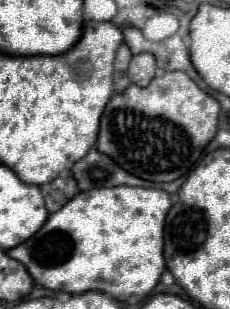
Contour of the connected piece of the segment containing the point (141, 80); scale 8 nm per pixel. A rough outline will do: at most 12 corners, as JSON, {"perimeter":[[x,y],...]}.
{"perimeter":[[136,54],[128,76],[138,86],[148,86],[156,76],[152,54]]}

